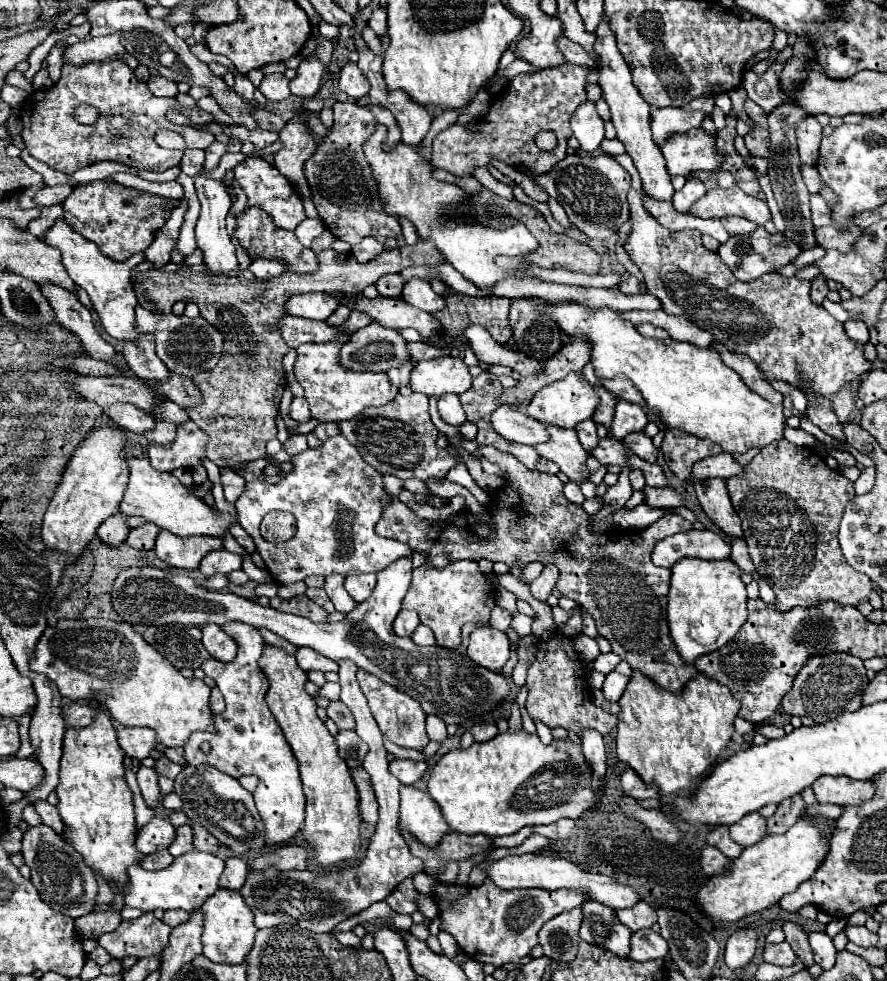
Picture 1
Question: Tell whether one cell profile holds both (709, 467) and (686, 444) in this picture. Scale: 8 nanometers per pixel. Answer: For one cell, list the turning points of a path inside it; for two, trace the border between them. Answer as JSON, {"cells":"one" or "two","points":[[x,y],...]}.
{"cells":"two","points":[[691,480],[691,470],[694,468],[694,465],[697,464],[698,461],[701,461],[706,457],[718,456],[718,453],[723,452]]}

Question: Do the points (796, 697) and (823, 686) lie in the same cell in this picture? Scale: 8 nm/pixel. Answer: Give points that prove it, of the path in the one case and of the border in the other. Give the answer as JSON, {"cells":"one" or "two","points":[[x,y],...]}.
{"cells":"one","points":[[797,689]]}

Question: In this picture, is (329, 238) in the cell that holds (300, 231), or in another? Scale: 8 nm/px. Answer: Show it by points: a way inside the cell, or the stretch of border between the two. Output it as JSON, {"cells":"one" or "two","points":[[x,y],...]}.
{"cells":"two","points":[[311,248],[313,240],[320,236],[326,230],[326,228]]}

